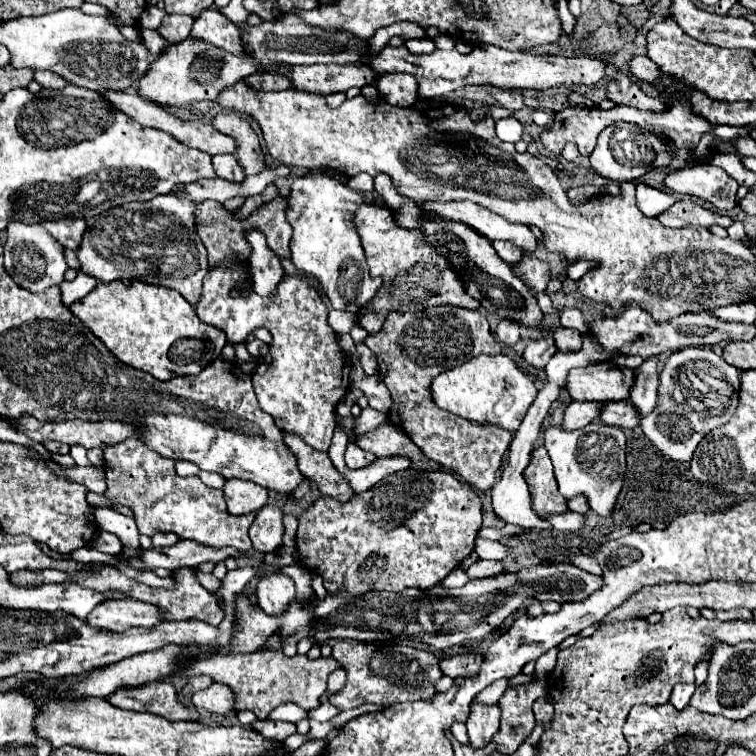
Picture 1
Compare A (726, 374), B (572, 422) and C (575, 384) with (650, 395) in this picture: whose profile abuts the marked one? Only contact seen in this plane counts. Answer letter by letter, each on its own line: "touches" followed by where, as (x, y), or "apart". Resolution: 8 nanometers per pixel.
A: touches (656, 397)
B: apart
C: touches (631, 384)

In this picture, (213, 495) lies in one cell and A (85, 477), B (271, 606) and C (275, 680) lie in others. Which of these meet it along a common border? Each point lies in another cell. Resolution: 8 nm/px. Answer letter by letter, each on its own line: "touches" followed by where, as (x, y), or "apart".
A: touches (105, 481)
B: apart
C: apart

